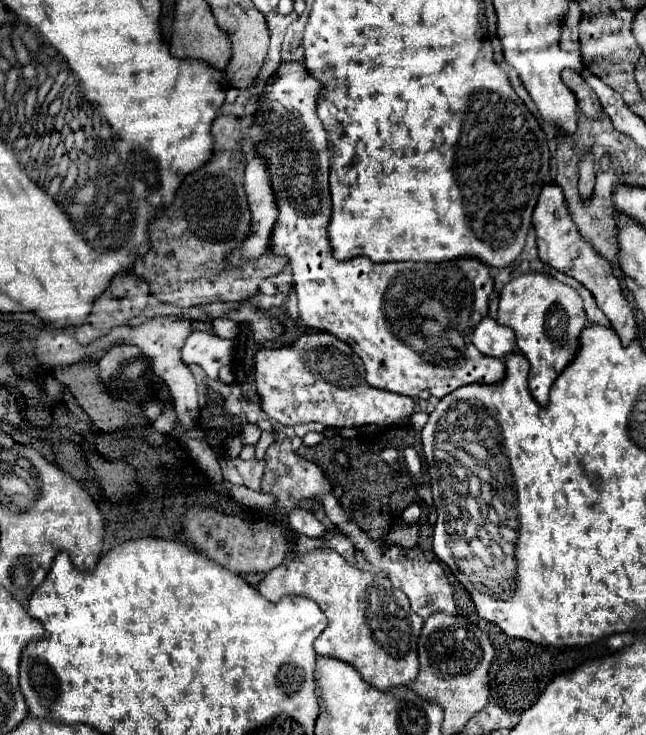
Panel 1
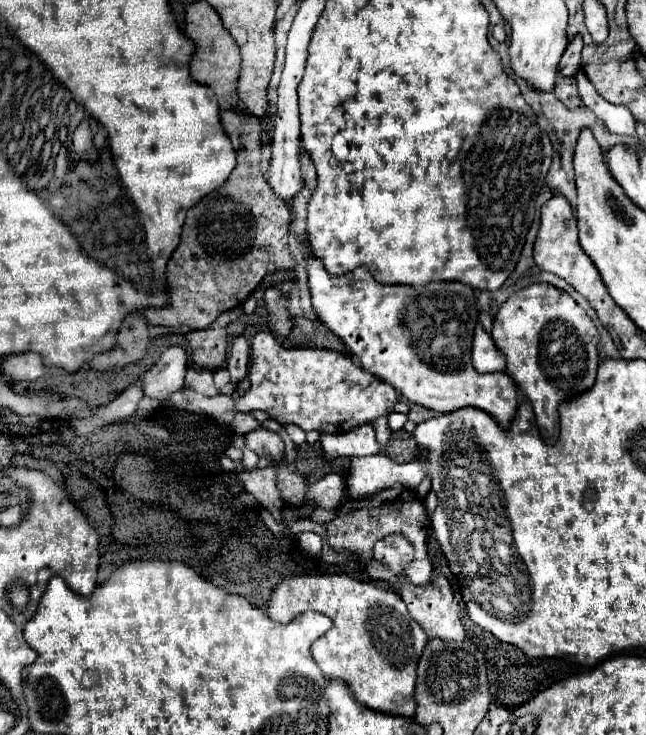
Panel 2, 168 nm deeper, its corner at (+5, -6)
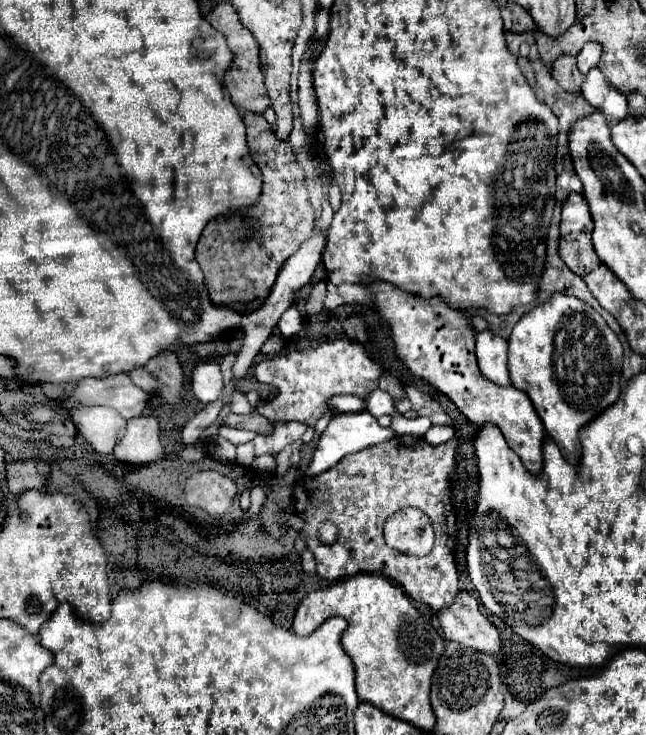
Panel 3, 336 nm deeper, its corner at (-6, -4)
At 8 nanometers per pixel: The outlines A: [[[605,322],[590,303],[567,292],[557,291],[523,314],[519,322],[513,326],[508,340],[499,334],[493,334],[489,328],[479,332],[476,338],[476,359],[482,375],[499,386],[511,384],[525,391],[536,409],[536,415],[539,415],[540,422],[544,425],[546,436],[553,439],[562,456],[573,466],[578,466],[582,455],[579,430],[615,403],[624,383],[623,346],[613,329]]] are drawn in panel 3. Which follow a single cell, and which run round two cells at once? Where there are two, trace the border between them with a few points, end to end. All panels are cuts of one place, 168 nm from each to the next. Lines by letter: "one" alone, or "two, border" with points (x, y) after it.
A: two, border (508, 340), (507, 368), (510, 383)

